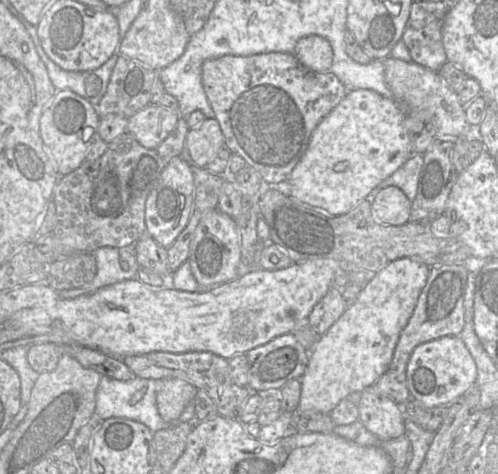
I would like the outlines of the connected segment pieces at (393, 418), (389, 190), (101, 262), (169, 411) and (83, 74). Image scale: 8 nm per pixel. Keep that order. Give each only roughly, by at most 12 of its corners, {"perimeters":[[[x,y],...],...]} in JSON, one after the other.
{"perimeters":[[[361,392],[359,421],[379,440],[405,432],[392,398]],[[394,185],[372,202],[380,224],[410,221],[412,201]],[[119,248],[94,250],[97,272],[80,288],[57,291],[60,299],[89,294],[137,276],[135,252],[120,265]],[[177,378],[156,380],[156,405],[176,423],[198,389]],[[21,14],[53,86],[99,106],[119,54],[93,71],[64,70],[44,51],[37,27]]]}

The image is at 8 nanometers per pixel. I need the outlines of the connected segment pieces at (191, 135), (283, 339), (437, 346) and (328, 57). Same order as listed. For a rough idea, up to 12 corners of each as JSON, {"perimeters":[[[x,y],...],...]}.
{"perimeters":[[[217,119],[189,130],[195,165],[206,167],[225,146]],[[292,332],[249,350],[251,392],[300,380],[310,353]],[[459,335],[417,345],[407,363],[411,399],[450,405],[477,380]],[[321,35],[299,39],[294,54],[314,71],[330,71],[333,49]]]}

